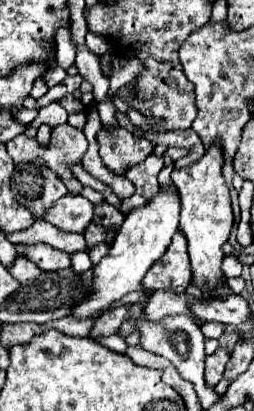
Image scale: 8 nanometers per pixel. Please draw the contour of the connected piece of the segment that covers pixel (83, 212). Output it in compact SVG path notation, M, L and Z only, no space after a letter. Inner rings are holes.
M67 192L67 196L59 198L47 208L43 218L63 232L83 234L85 226L93 220L93 204L81 194Z

